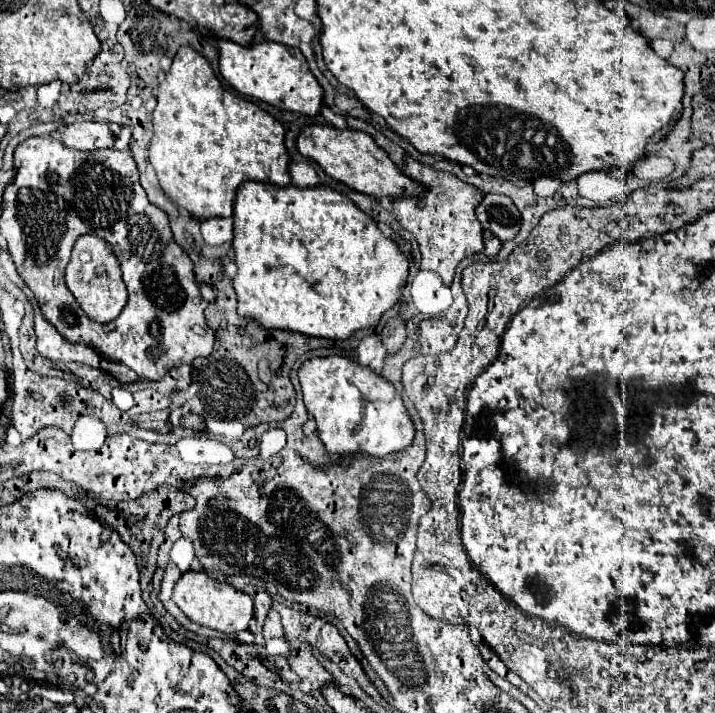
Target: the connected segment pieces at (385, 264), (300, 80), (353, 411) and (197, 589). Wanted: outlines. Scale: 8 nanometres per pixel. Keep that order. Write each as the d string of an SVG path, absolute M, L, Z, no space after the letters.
M247 181L243 183L239 189L237 189L237 197L235 197L235 207L233 207L233 251L235 251L235 265L237 265L237 275L233 277L233 287L235 287L235 293L237 293L237 299L239 299L239 309L237 313L245 319L253 319L255 323L259 323L263 329L287 329L287 331L297 331L301 335L307 335L307 337L325 337L325 339L345 339L349 335L353 335L355 331L359 329L367 329L367 327L373 327L377 325L379 317L389 311L399 295L401 295L401 287L407 279L407 257L399 251L399 247L387 239L377 223L365 215L361 209L357 209L353 205L353 201L329 187L307 187L307 189L301 189L301 187L295 187L295 185L289 185L289 187L277 187L277 185L271 185L271 183L259 183L259 181Z
M217 39L219 47L219 71L225 81L241 95L255 97L285 111L303 115L317 115L323 105L323 89L309 73L307 61L297 47L287 47L275 41L261 41L251 45L237 45L233 41Z
M341 355L333 357L315 357L305 361L299 367L299 381L303 389L303 401L307 413L317 421L317 435L323 441L327 453L331 455L351 455L351 453L367 453L371 457L385 457L389 453L405 451L413 443L415 427L407 415L401 395L393 389L389 381L379 377L369 367L361 367L357 361Z
M187 571L181 575L173 589L173 601L175 605L195 623L203 627L211 627L217 631L223 631L227 635L237 635L239 631L249 627L249 619L253 617L253 599L235 587L227 585L225 581L211 579L203 571Z

